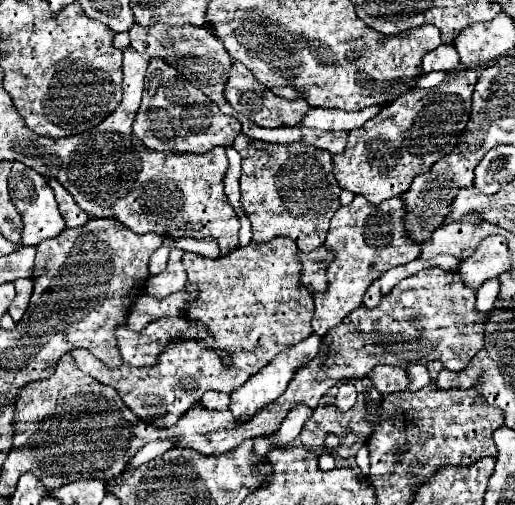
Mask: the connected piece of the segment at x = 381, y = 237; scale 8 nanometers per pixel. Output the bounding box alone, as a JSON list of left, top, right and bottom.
[311,196,421,336]

